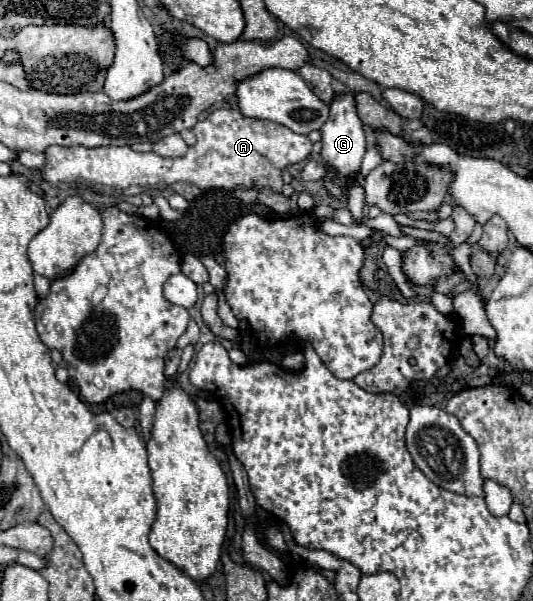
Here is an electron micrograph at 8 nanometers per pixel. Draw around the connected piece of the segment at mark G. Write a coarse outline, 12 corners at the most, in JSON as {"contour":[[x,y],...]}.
{"contour":[[337,93],[321,127],[323,159],[359,171],[363,123],[353,93]]}

